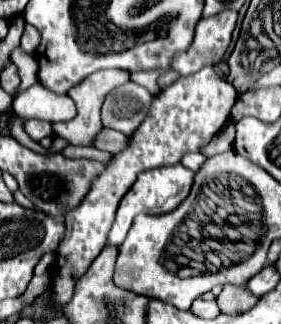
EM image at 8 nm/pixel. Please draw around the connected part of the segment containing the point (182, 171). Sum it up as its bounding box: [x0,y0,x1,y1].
[109,163,193,245]

